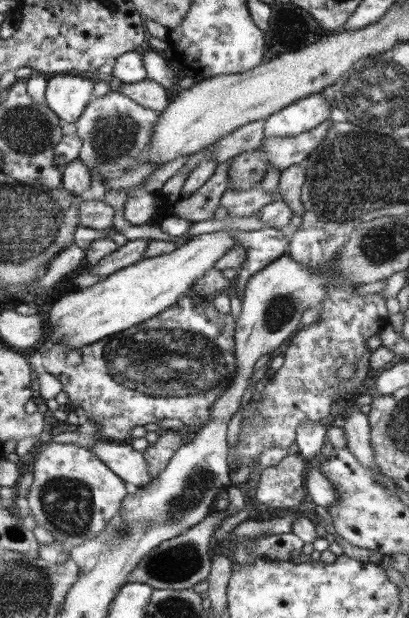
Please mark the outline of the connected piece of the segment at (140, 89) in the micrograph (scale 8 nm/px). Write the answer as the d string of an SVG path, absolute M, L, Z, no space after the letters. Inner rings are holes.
M137 81L137 83L121 83L117 92L139 106L149 109L157 114L165 111L169 103L168 93L161 85L148 81Z

